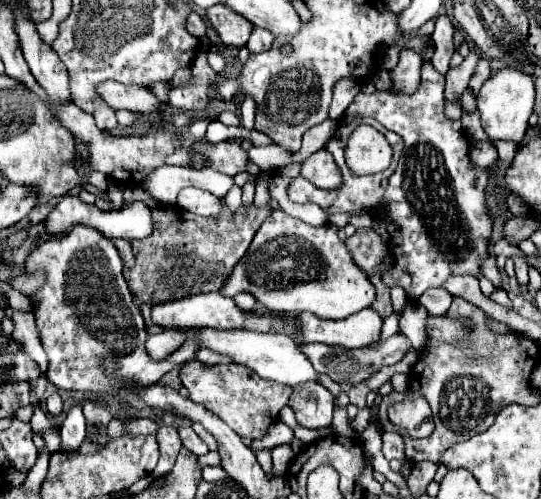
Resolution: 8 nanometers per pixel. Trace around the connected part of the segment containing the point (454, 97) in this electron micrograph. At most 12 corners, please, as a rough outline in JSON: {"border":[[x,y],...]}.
{"border":[[477,53],[445,75],[445,99],[461,105],[473,75]]}

